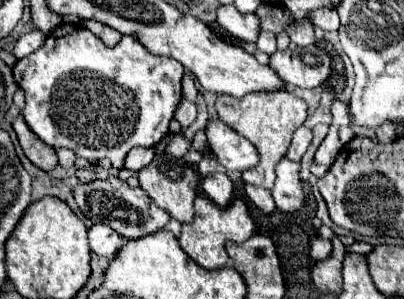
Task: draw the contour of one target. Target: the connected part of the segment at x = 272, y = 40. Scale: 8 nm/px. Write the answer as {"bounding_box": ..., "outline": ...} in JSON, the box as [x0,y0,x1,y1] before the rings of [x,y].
{"bounding_box":[256,32,276,56],"outline":[[[260,32],[256,44],[258,44],[258,50],[266,52],[268,56],[276,52],[276,36],[272,32]]]}

